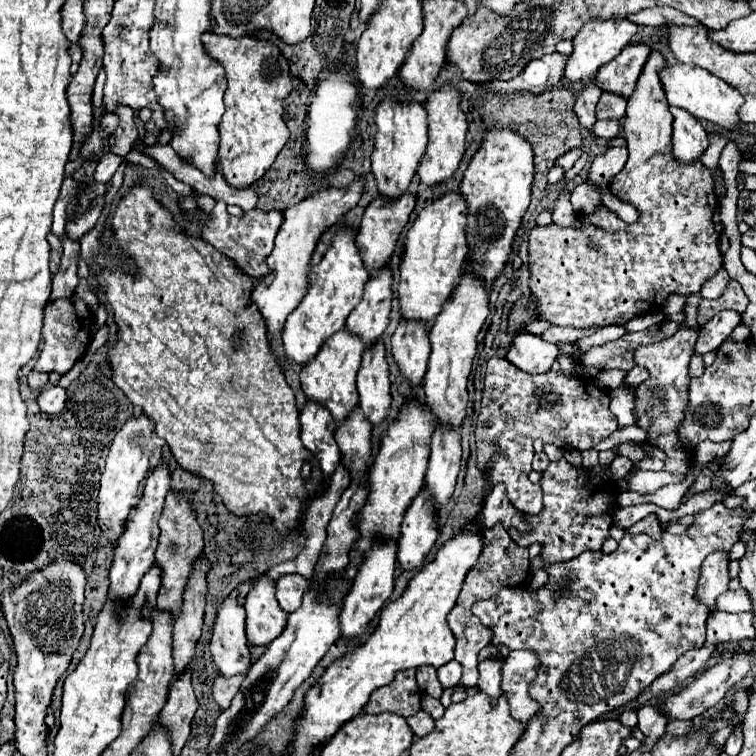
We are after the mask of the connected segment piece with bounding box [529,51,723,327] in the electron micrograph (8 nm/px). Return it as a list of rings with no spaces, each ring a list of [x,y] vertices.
[[[651,51],[643,73],[639,75],[637,87],[627,101],[627,115],[623,123],[629,159],[625,169],[613,179],[611,193],[631,203],[639,209],[641,217],[635,225],[625,225],[613,211],[599,209],[593,215],[581,217],[583,227],[559,227],[555,223],[547,227],[535,227],[529,235],[529,265],[531,265],[531,293],[539,301],[541,319],[555,325],[611,325],[625,323],[637,315],[661,311],[661,305],[669,293],[689,295],[697,293],[705,279],[721,269],[721,253],[717,241],[721,237],[723,225],[719,219],[719,199],[713,191],[711,171],[697,161],[697,165],[677,165],[669,157],[669,137],[673,115],[669,113],[669,103],[665,99],[665,89],[661,85],[661,69],[667,61],[659,51]]]

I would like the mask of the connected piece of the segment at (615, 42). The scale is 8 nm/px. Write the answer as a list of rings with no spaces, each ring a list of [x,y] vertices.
[[[613,17],[613,19],[607,19],[607,21],[591,21],[589,25],[583,25],[581,33],[577,33],[577,37],[573,39],[573,53],[567,59],[565,73],[563,73],[561,81],[565,81],[567,85],[585,83],[587,79],[591,81],[595,71],[601,65],[615,59],[621,53],[621,49],[633,39],[635,33],[637,33],[637,25],[633,21],[629,21],[627,17],[623,17],[623,19]]]

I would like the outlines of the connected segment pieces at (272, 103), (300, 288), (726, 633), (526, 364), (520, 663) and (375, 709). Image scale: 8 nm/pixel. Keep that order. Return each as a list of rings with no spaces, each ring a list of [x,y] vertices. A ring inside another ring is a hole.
[[[209,31],[203,41],[207,53],[225,67],[229,83],[225,91],[225,113],[219,123],[219,171],[231,187],[245,189],[273,165],[289,139],[289,129],[283,123],[283,99],[293,89],[289,63],[275,43],[251,35],[235,39]]]
[[[357,179],[347,189],[331,187],[327,191],[307,197],[299,205],[285,211],[285,221],[275,237],[275,247],[267,255],[269,275],[265,275],[259,281],[259,285],[253,289],[253,295],[251,295],[251,301],[259,307],[259,313],[267,319],[267,329],[269,329],[271,337],[275,337],[283,331],[289,313],[293,313],[297,309],[297,305],[301,303],[301,299],[305,297],[305,293],[309,289],[311,255],[315,251],[319,237],[329,227],[333,227],[337,221],[343,219],[343,215],[359,201],[361,191],[363,191],[363,181]]]
[[[717,611],[709,615],[705,645],[723,645],[742,639],[755,639],[752,612],[733,614]]]
[[[521,333],[513,339],[507,359],[521,371],[537,375],[537,373],[549,371],[557,355],[559,355],[559,349],[555,343],[543,341],[539,335],[533,335],[533,333]]]
[[[531,649],[511,651],[505,659],[501,689],[509,697],[513,717],[525,723],[529,723],[529,719],[537,713],[537,703],[529,697],[529,687],[537,677],[539,665],[539,655]]]
[[[405,669],[397,673],[391,685],[375,689],[371,693],[369,703],[365,705],[365,713],[397,713],[401,717],[411,717],[421,711],[421,693],[415,681],[415,669]]]

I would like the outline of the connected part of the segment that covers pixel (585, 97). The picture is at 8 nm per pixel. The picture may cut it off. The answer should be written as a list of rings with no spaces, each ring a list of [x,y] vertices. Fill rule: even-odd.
[[[594,81],[587,84],[587,89],[577,97],[577,103],[575,103],[575,115],[579,117],[579,123],[591,131],[596,117],[596,105],[601,97],[602,90],[597,87]]]

